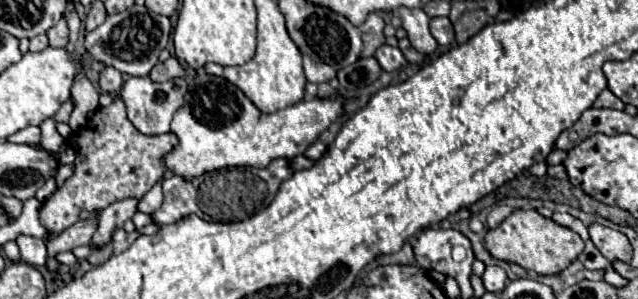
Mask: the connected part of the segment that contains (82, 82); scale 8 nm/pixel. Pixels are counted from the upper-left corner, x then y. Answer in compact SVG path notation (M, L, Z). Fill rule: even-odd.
M79 76L79 80L75 80L75 88L71 96L75 102L75 110L71 114L69 126L73 132L79 132L87 120L87 112L99 108L99 92L93 88L93 84L85 76Z

